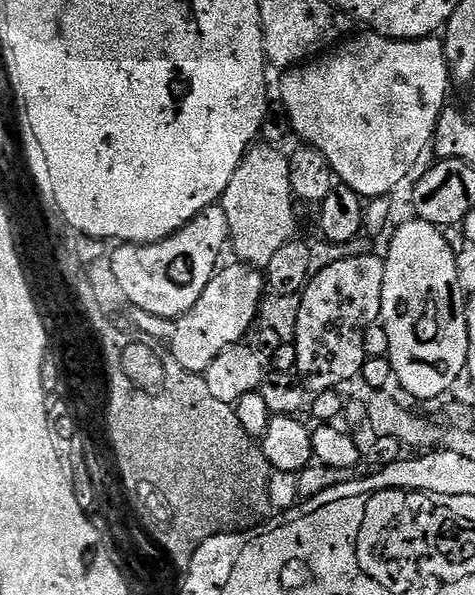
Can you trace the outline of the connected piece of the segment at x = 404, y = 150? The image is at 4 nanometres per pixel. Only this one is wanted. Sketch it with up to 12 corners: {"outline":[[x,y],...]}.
{"outline":[[367,32],[286,71],[292,128],[386,198],[449,102],[435,36]]}

